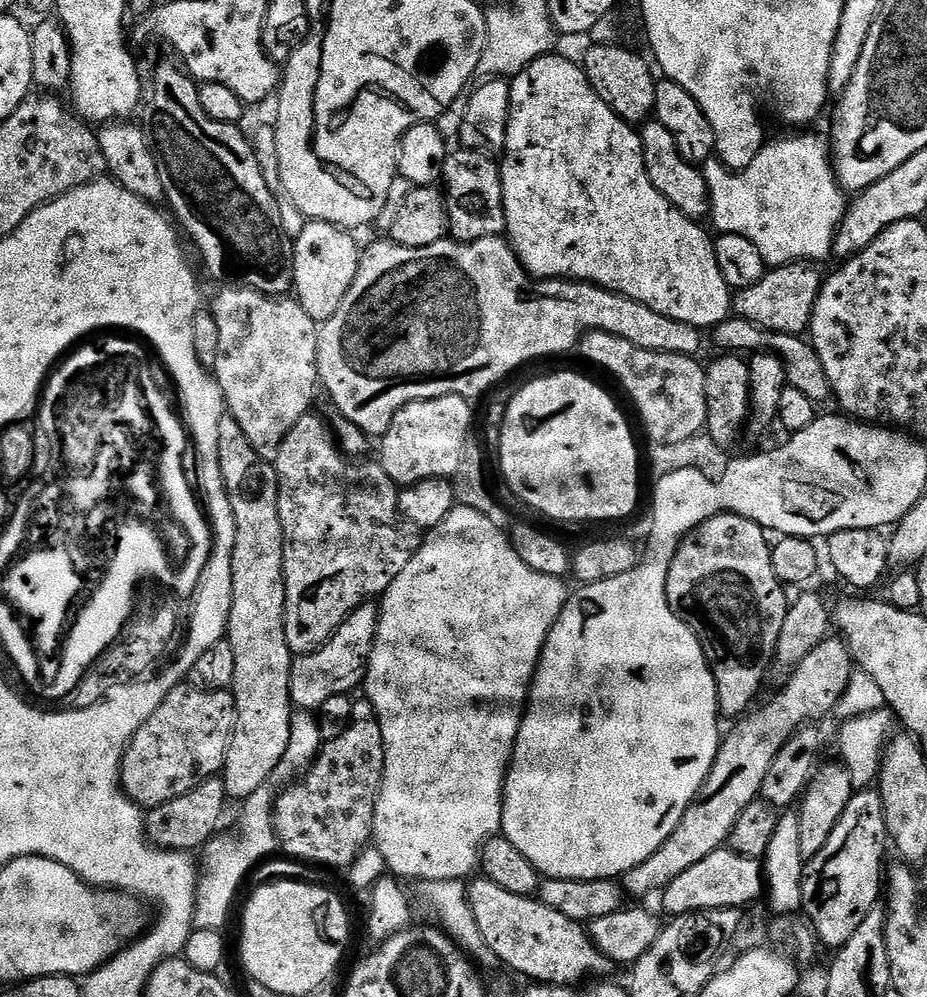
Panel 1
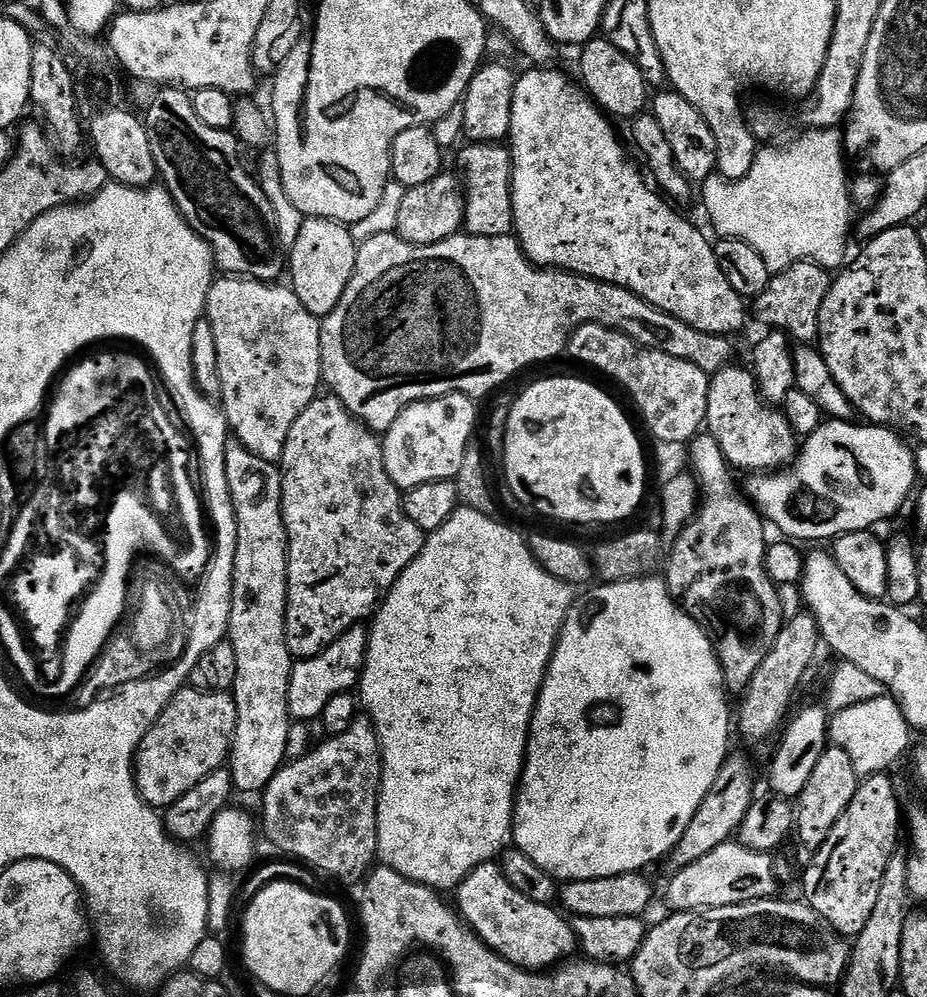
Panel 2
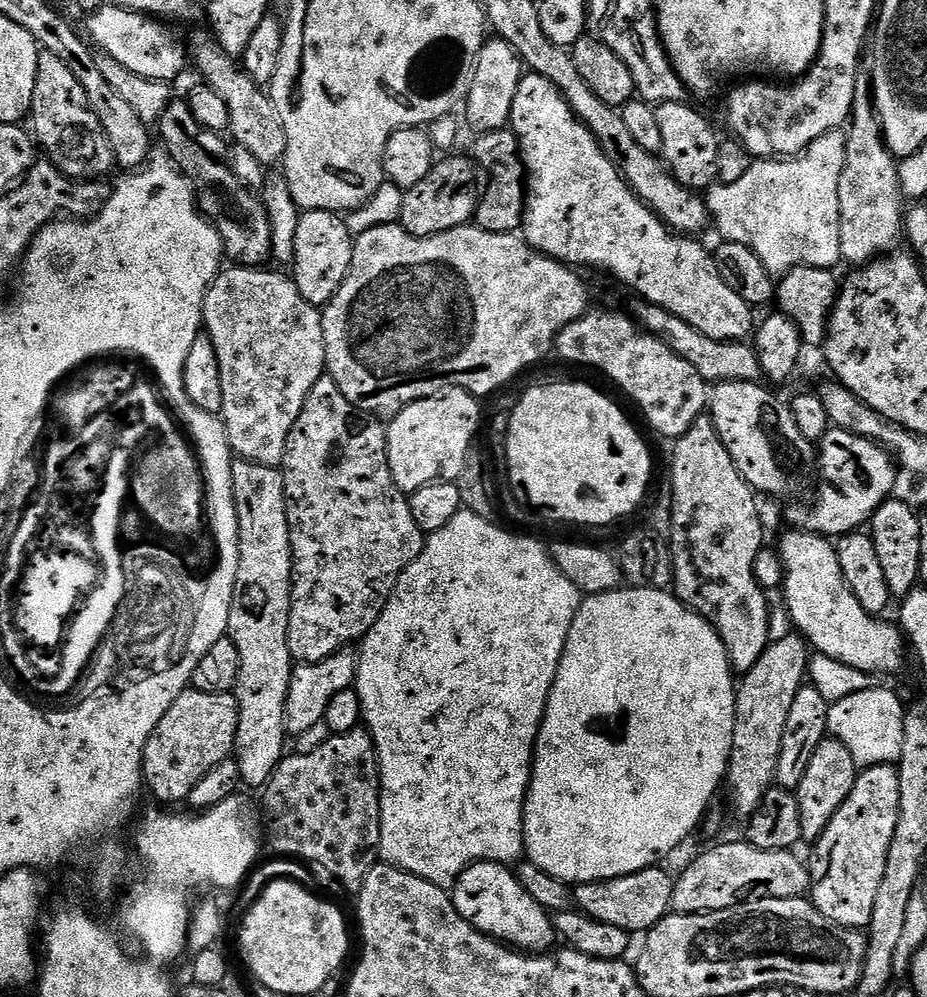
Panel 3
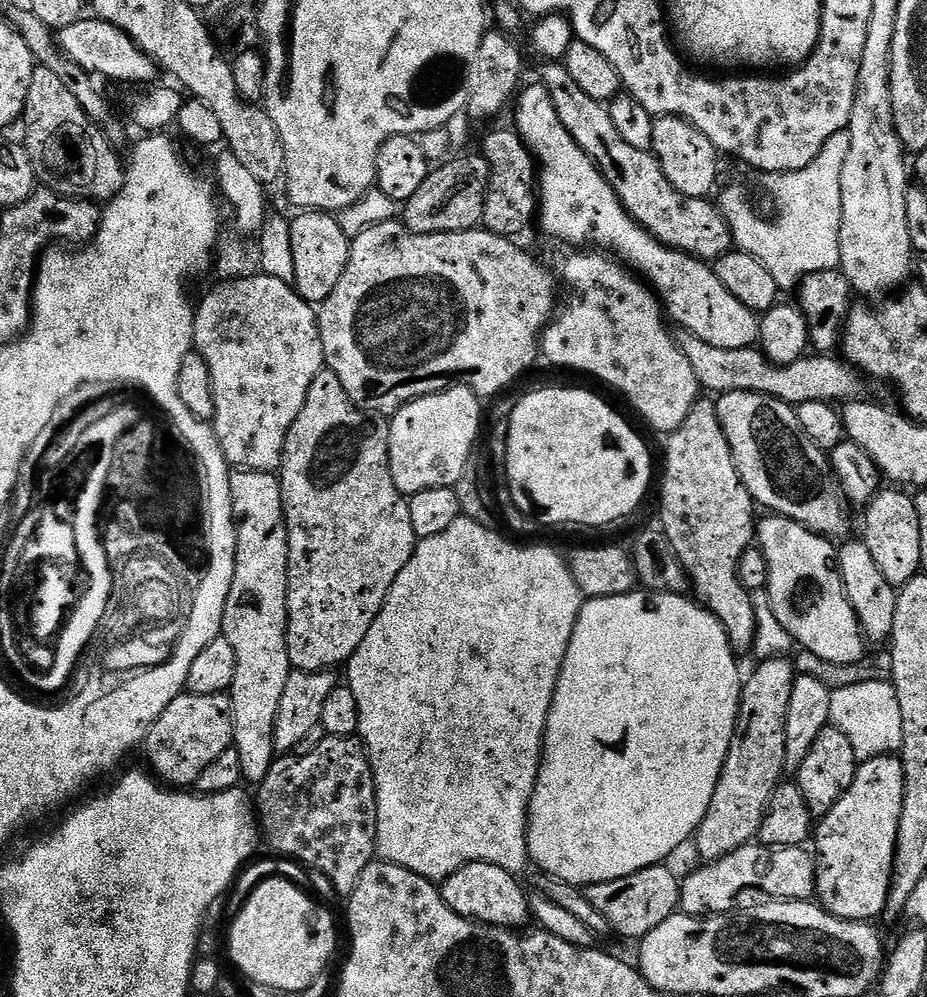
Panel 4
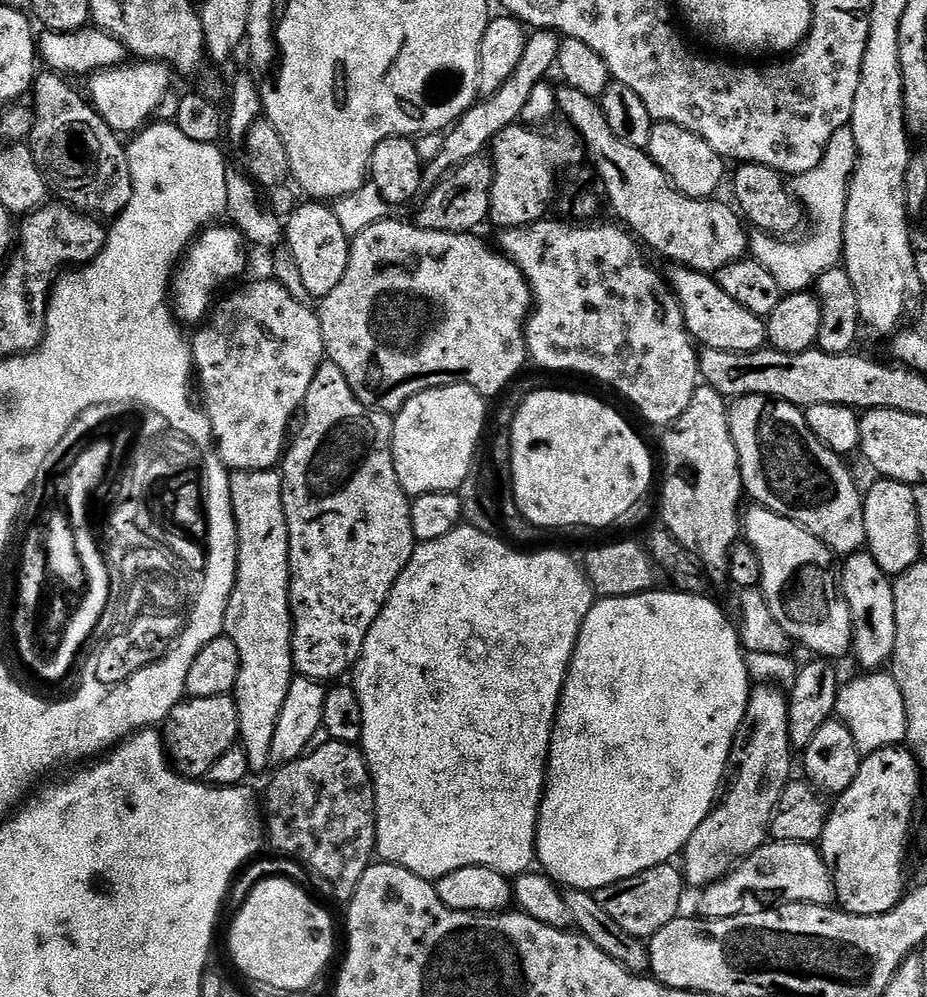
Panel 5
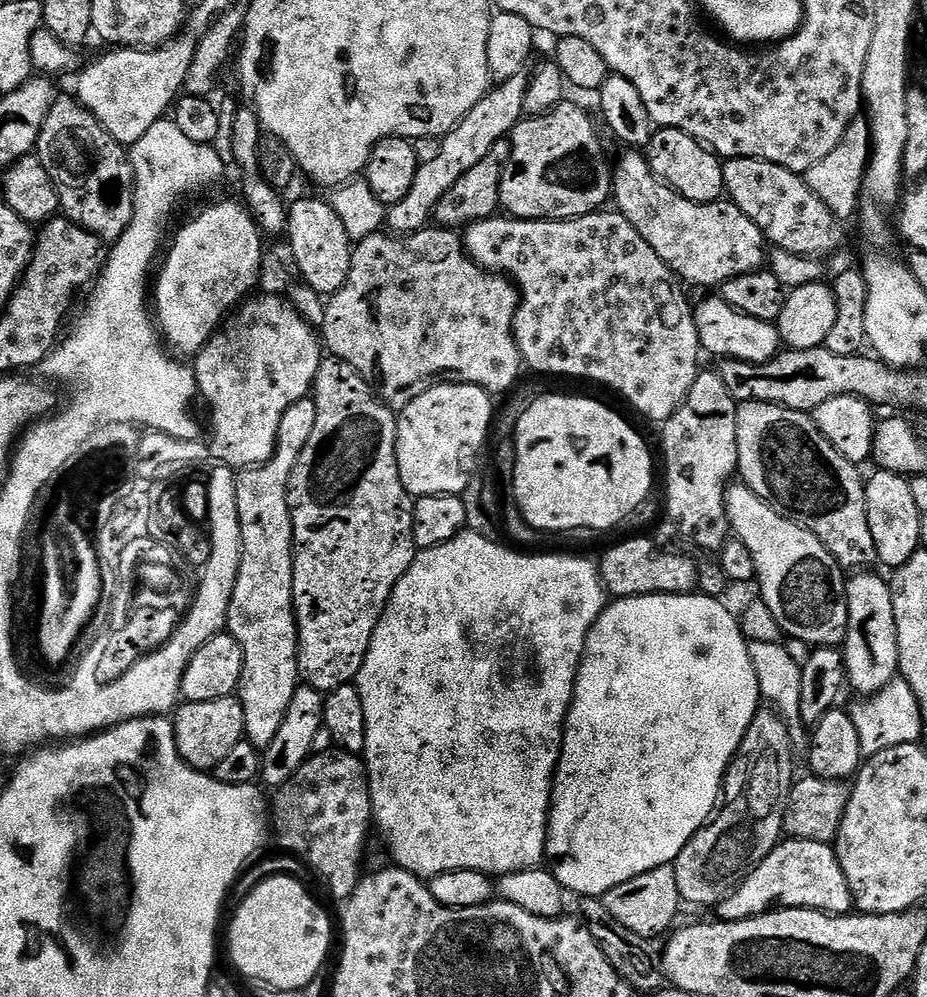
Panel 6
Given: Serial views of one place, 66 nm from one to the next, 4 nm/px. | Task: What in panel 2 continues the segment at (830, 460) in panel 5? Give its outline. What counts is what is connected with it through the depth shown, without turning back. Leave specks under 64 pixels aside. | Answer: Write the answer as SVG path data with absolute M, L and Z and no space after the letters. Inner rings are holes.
M729 366L711 373L706 398L707 435L718 442L733 469L763 474L791 465L798 451L798 437L783 411L772 413L756 389L756 378L747 367Z

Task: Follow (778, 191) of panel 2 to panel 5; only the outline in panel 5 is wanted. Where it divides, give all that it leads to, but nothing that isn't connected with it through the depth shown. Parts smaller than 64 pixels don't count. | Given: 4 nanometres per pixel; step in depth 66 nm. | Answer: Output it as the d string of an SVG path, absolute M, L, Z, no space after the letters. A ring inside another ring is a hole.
M843 128L838 130L838 134L834 134L834 138L830 138L830 146L822 162L818 162L814 170L795 177L794 195L804 205L810 224L812 220L812 233L809 234L808 240L777 238L759 230L751 233L751 259L757 260L759 264L766 266L766 270L770 270L770 275L777 280L778 286L785 294L809 291L815 285L817 278L826 274L826 270L841 267L844 255L848 183L852 181L857 158L858 142L854 142L852 129Z

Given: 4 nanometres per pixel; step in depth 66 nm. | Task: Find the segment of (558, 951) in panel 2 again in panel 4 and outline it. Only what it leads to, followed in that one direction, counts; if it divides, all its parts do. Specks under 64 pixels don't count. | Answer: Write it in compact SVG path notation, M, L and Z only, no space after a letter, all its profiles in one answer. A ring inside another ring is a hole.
M474 862L459 868L454 874L450 874L450 878L442 881L442 891L446 906L450 906L450 910L454 910L454 914L458 914L467 920L477 920L479 924L493 924L499 928L511 928L513 930L523 929L524 923L529 923L530 913L528 911L529 893L524 892L524 888L519 884L517 877L513 873L502 870L502 866L494 866L486 862Z

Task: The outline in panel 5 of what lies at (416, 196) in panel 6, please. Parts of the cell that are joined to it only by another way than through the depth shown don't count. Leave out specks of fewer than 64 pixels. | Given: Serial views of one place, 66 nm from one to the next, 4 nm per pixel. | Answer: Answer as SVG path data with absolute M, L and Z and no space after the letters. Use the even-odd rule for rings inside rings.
M536 30L529 35L522 60L518 62L516 71L506 80L502 89L496 91L494 95L473 104L447 131L441 153L434 158L434 162L425 165L425 185L436 184L445 173L451 172L470 158L481 155L502 129L506 129L520 120L521 112L525 109L527 99L530 98L534 86L541 83L550 70L553 71L556 65L557 52L560 49L560 42L561 37L554 32Z

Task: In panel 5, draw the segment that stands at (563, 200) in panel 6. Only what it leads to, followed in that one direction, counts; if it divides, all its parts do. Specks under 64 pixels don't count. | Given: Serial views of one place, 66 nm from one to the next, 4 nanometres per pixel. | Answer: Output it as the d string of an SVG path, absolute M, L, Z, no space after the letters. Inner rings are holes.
M517 122L502 129L492 140L493 173L488 220L496 223L497 229L521 228L545 219L549 215L548 207L556 200L556 179L560 171L585 163L584 145L575 132L564 128L558 129L553 136L543 136L535 127Z

